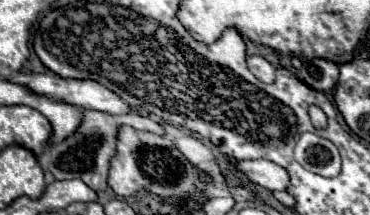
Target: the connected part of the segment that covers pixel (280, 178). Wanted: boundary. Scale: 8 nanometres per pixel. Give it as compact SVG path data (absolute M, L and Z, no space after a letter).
M238 160L236 170L244 172L254 184L268 190L286 190L288 174L270 160Z

